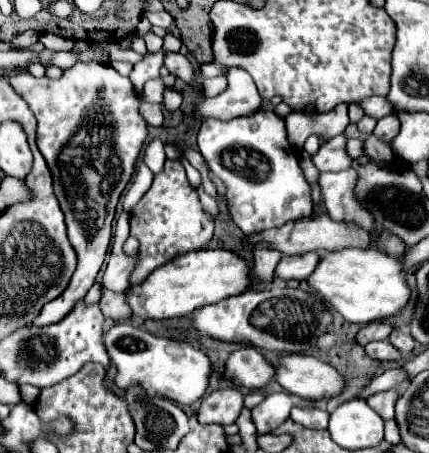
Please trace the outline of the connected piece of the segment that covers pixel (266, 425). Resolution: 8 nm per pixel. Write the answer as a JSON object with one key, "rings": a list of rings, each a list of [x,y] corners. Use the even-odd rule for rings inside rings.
{"rings":[[[271,393],[265,397],[263,403],[251,409],[251,421],[255,423],[255,429],[259,435],[271,433],[289,417],[289,411],[293,407],[305,407],[305,405],[315,407],[315,403],[301,401],[291,393]]]}

